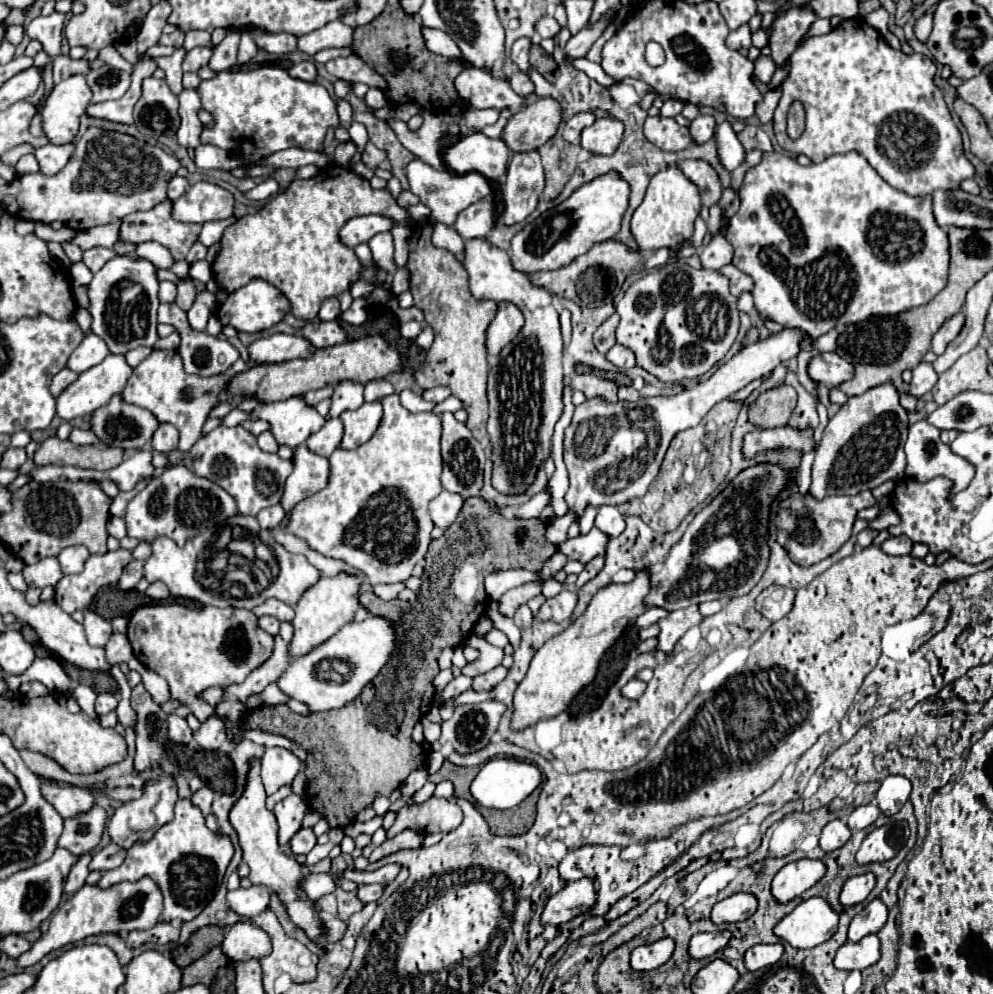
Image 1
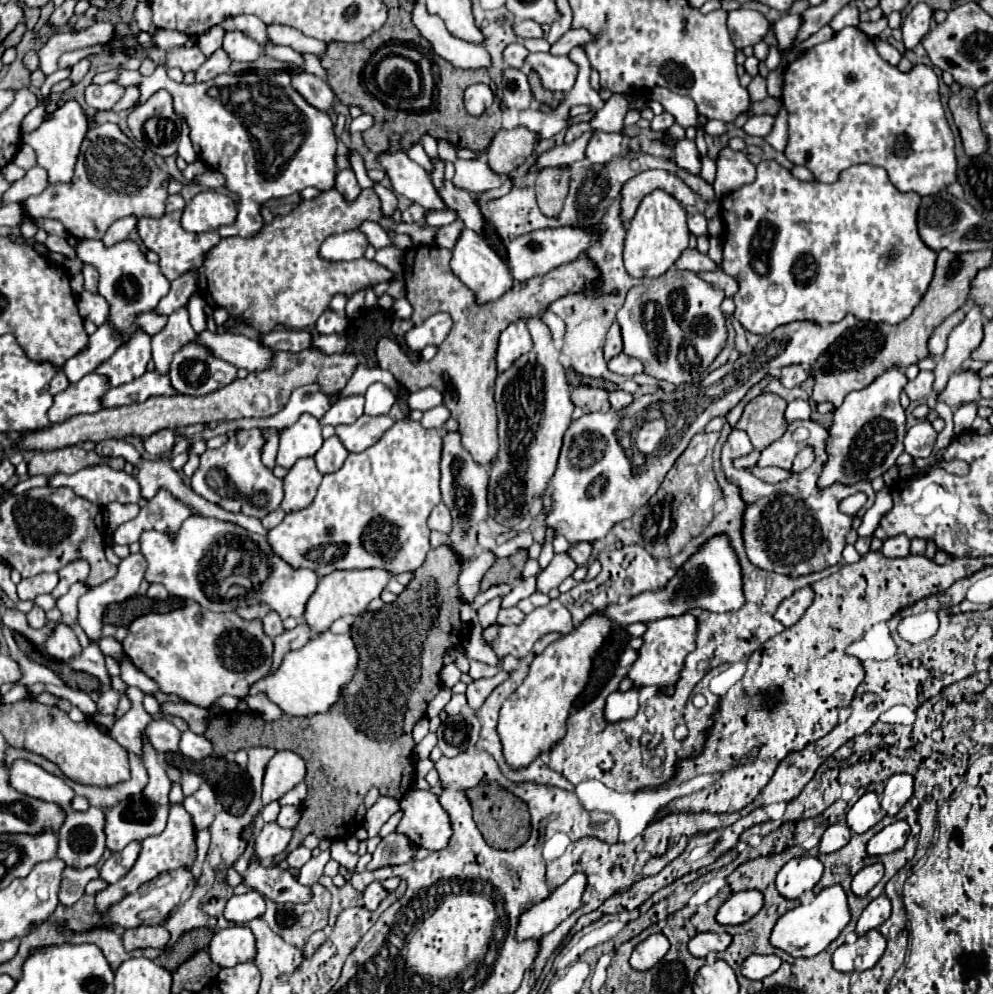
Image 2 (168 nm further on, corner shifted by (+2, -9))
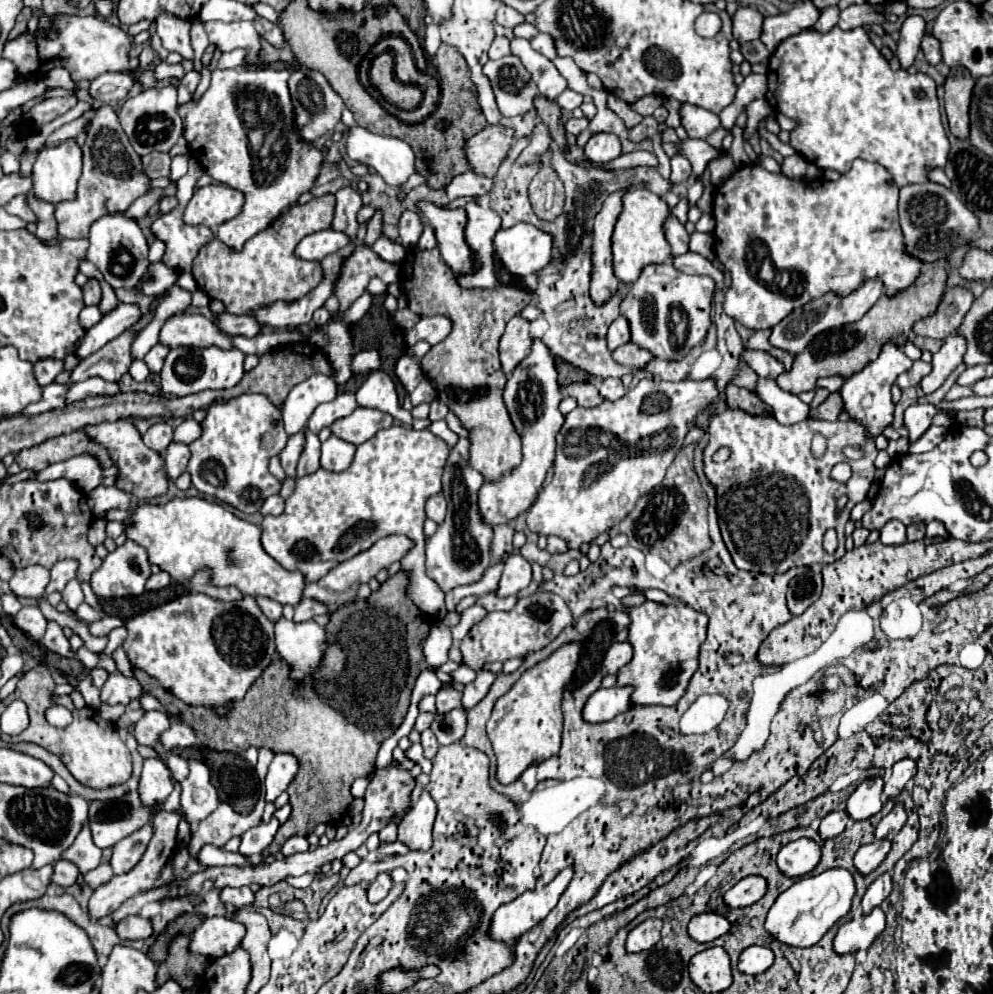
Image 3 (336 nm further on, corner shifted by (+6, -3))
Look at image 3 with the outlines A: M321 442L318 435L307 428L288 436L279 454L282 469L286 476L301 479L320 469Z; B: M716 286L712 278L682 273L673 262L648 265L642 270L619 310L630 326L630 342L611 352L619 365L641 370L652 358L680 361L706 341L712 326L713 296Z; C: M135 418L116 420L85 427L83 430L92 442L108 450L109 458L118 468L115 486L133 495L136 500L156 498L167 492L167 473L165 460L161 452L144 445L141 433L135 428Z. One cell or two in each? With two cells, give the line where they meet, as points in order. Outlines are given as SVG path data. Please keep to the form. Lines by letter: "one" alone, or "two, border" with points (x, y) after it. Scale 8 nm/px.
A: two, border (303, 430), (304, 444), (295, 466), (296, 477)
B: two, border (630, 342), (643, 347), (653, 357)
C: one

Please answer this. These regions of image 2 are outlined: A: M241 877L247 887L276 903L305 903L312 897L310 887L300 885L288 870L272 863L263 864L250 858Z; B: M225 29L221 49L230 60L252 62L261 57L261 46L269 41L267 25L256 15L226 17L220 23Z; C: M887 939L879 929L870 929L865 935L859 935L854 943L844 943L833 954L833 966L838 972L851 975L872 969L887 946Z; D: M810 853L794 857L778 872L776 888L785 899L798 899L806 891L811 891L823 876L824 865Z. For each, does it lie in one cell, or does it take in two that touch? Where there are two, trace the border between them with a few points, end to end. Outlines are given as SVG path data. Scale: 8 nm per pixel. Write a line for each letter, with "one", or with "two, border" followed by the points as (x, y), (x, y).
A: one
B: two, border (225, 31), (228, 29), (241, 30), (261, 45)
C: one
D: one

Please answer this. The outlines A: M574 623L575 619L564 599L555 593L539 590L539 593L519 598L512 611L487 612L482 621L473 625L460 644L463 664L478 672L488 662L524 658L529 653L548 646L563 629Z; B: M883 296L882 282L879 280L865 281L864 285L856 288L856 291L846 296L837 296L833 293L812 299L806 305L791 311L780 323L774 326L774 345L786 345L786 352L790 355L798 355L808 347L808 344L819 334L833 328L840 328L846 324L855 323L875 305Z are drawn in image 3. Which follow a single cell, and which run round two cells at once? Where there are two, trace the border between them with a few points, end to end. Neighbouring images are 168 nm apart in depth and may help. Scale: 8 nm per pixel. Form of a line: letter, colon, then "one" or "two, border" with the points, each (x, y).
A: one
B: one

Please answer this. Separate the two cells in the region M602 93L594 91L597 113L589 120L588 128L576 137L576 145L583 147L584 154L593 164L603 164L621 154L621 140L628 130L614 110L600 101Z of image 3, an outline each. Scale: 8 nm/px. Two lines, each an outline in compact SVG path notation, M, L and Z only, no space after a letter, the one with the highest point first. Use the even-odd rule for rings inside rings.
M594 91L594 95L592 95L597 113L594 114L593 119L589 120L588 128L584 129L584 131L576 137L576 145L578 145L578 147L586 146L586 142L596 133L609 132L609 134L624 137L628 132L622 118L618 116L614 110L606 107L606 105L600 101L600 95L602 95L602 93L596 93L596 91Z
M600 132L592 135L583 147L584 154L593 164L603 164L616 159L621 154L622 137L609 132Z

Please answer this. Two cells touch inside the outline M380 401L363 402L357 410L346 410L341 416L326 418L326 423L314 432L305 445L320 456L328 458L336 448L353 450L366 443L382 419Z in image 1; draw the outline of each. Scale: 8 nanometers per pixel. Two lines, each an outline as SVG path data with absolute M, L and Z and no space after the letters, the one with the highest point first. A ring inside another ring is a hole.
M380 401L363 402L357 410L346 410L339 416L343 422L343 435L339 448L353 450L366 443L382 419L382 403Z
M339 417L326 418L326 423L322 425L322 428L318 432L314 432L305 442L305 445L320 456L328 458L336 448L339 448L339 444L343 435L343 422Z

